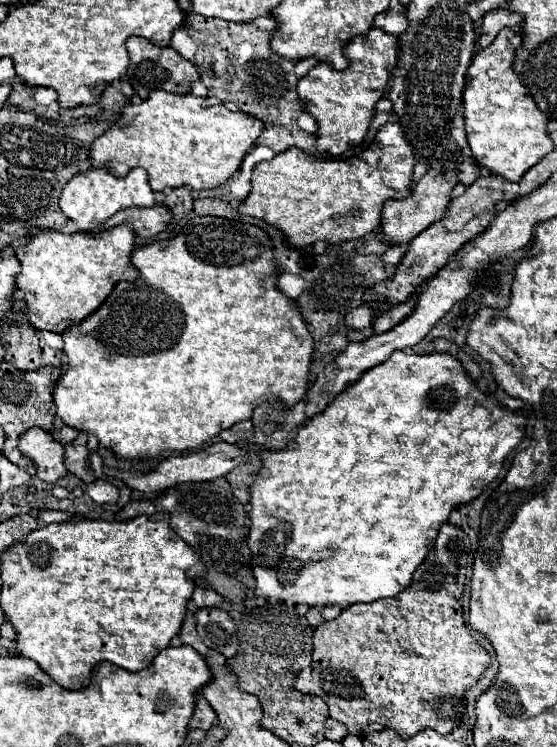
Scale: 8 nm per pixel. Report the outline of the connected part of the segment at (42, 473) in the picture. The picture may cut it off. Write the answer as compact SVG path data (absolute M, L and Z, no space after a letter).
M31 428L29 432L25 432L19 440L19 450L35 460L37 478L41 478L43 482L55 484L67 474L63 446L41 428Z

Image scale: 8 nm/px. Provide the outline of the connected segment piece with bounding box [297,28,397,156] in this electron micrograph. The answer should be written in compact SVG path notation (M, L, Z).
M371 28L367 36L357 36L347 44L345 56L349 58L347 70L337 72L331 64L319 64L297 84L299 100L319 124L317 150L331 156L339 156L363 142L375 116L375 104L385 96L397 64L397 36L391 36L381 28Z

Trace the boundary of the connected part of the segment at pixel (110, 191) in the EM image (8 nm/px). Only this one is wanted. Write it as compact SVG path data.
M89 168L81 174L75 174L65 184L61 198L59 198L59 206L67 214L67 218L77 224L81 232L95 232L119 210L125 210L129 206L149 208L149 206L155 206L155 198L149 186L147 172L143 168L133 168L125 178L113 176L107 168Z

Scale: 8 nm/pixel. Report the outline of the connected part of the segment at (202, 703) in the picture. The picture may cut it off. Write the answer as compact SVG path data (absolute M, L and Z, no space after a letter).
M197 696L197 706L195 706L195 714L189 722L189 728L201 728L201 730L209 730L217 720L215 710L209 706L209 702L203 696Z

